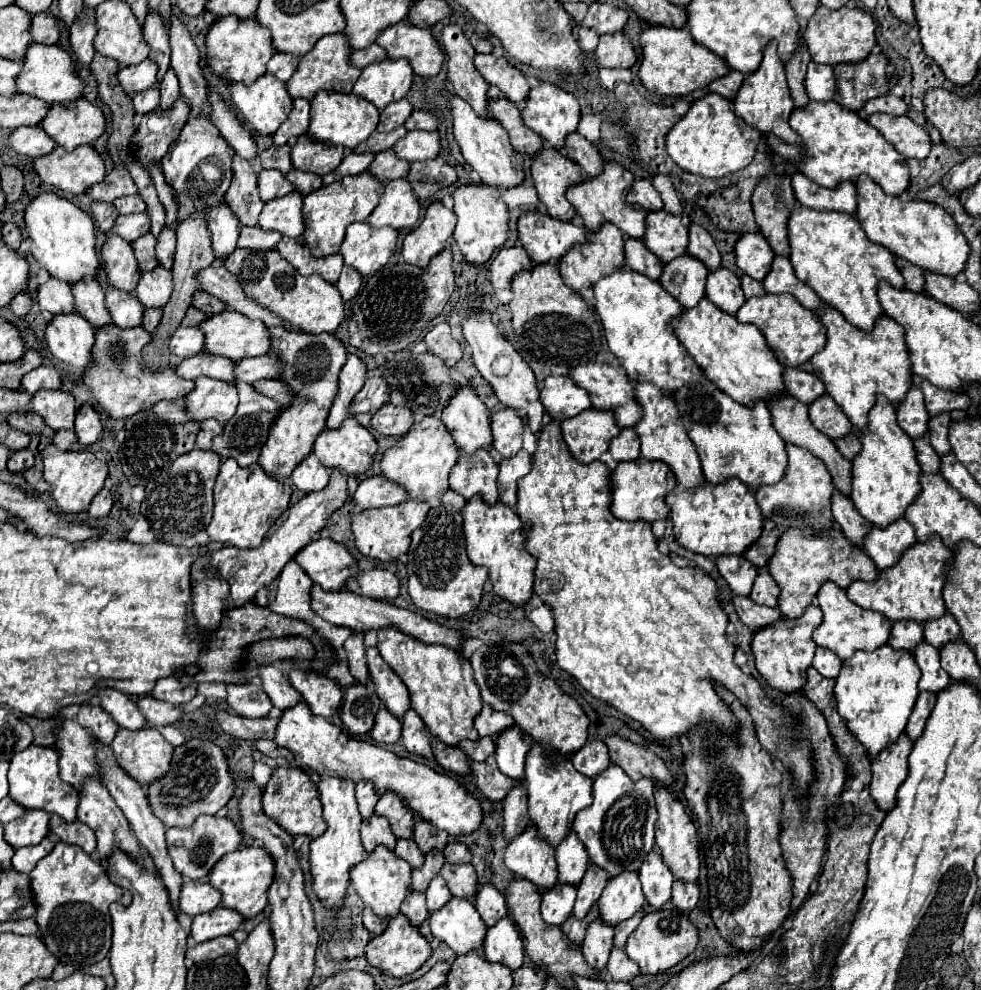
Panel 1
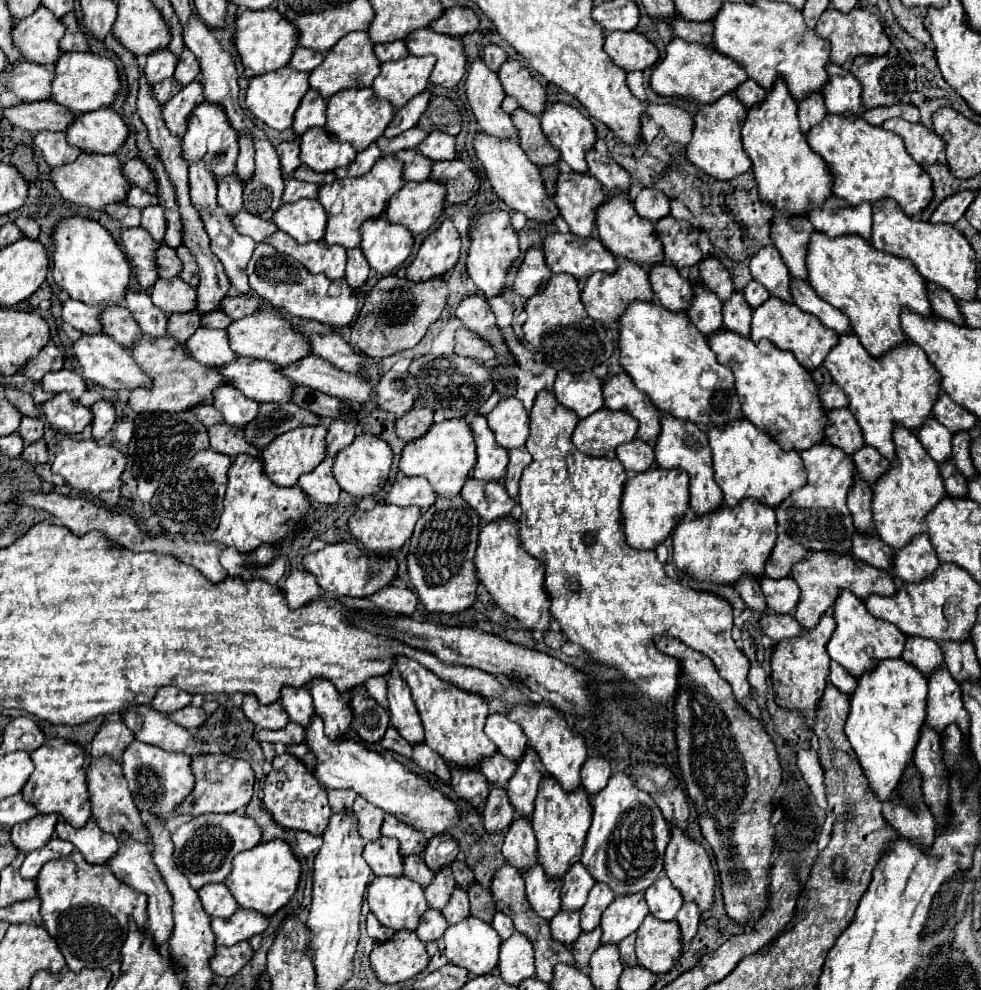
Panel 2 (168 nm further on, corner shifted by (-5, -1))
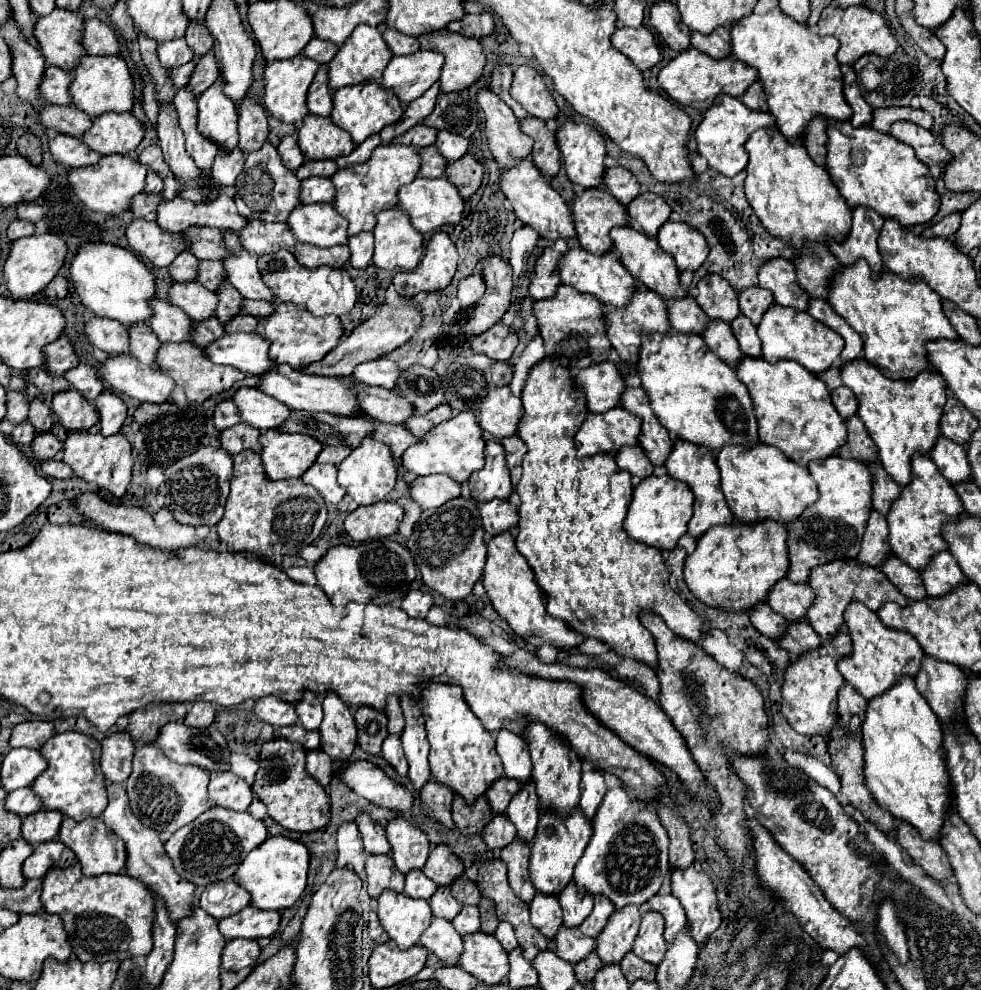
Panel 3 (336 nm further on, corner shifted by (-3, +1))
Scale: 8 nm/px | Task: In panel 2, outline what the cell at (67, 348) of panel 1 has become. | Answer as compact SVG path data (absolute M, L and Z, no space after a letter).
M82 334L82 338L74 344L76 360L82 366L82 378L90 380L108 390L136 390L136 388L150 388L152 378L136 364L130 352L124 346L118 346L108 334Z

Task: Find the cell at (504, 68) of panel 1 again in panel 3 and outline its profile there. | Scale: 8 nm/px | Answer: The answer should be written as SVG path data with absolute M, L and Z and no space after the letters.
M520 66L514 72L510 94L514 96L514 100L518 100L522 104L522 108L530 116L548 120L548 118L556 118L556 114L558 114L558 106L556 106L554 98L548 94L546 84L536 68Z

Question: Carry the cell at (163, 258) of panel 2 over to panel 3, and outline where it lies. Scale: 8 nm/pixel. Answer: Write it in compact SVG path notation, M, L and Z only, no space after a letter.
M184 250L168 266L168 272L170 272L172 280L176 280L176 282L188 282L188 280L196 278L196 268L198 268L198 258L190 250Z

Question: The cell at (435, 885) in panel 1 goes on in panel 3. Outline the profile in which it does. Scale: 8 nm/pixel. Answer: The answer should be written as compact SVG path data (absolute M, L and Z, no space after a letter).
M462 906L462 910L458 912L458 916L452 920L452 924L458 930L458 934L462 934L462 936L480 930L478 908L476 906Z

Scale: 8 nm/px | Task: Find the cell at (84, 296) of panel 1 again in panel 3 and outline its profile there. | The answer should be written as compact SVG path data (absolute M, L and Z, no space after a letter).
M146 322L144 324L132 324L128 328L128 336L130 336L130 354L136 356L142 364L154 364L160 340L148 328L148 324Z

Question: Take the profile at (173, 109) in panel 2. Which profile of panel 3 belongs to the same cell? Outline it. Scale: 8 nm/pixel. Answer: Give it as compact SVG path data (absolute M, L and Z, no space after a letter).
M212 52L204 54L198 64L196 64L196 70L192 72L190 80L188 80L188 90L194 92L194 96L198 98L200 92L204 92L206 88L210 88L214 84L214 80L218 78L218 62L214 58Z

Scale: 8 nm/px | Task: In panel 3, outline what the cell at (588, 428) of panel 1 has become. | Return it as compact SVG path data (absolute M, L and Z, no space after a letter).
M622 406L612 408L600 416L588 414L574 436L580 456L594 456L600 452L614 452L622 446L634 446L640 434L640 420L624 412Z

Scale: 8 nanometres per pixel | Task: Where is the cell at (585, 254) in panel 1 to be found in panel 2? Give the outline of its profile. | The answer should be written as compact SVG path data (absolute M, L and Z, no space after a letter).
M618 258L618 272L608 276L608 274L592 274L584 288L582 288L582 302L586 306L586 312L590 318L602 322L604 326L610 326L614 322L620 320L620 316L626 312L626 306L630 306L632 302L642 300L642 302L652 302L654 300L654 292L650 288L650 280L648 280L648 270L626 260L626 258Z

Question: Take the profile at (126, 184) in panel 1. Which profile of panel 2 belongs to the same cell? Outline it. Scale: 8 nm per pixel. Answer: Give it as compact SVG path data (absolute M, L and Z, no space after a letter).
M132 158L124 164L124 174L126 178L130 178L132 184L136 186L146 186L146 190L150 190L152 194L156 194L158 190L158 182L154 172L148 168L148 164L142 158Z

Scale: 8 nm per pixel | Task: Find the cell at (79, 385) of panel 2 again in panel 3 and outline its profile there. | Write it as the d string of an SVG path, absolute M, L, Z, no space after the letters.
M78 364L76 368L70 368L70 372L64 372L64 378L70 382L72 388L82 392L88 402L92 402L104 390L104 384L98 378L96 370L88 364Z

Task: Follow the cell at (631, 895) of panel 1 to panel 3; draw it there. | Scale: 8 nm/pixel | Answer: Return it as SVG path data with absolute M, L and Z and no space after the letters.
M628 906L614 912L604 926L604 932L596 936L596 952L604 964L620 962L626 952L632 950L634 938L640 926L640 908Z

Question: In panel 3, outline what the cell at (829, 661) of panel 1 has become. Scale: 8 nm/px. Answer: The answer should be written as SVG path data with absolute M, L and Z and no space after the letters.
M842 684L840 692L838 692L838 712L840 712L840 724L844 728L848 728L848 720L852 714L858 714L860 718L864 718L864 710L866 710L866 700L864 696L860 696L860 692L856 692L856 688L852 688L850 684Z

